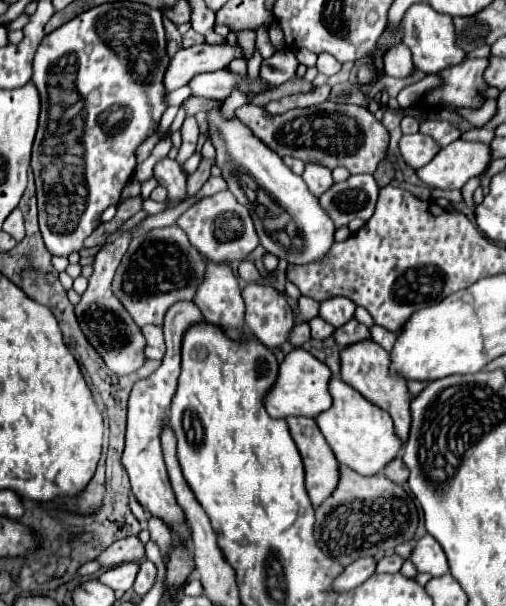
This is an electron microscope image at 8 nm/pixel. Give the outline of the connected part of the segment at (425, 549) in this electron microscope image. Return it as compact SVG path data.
M426 534L424 538L418 540L416 548L412 550L410 560L414 562L418 572L428 572L430 576L448 574L446 554L444 554L442 546L430 534Z

